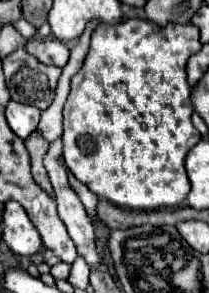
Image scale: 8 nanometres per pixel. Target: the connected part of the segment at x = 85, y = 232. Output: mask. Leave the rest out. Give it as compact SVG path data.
M56 139L56 141L50 143L50 149L48 149L46 157L44 157L44 167L48 169L48 177L50 177L50 183L52 183L52 189L54 189L54 199L58 203L58 215L64 221L64 225L66 225L66 229L68 229L68 233L70 233L76 249L78 249L78 255L88 261L90 269L96 269L100 265L100 253L96 249L94 227L92 227L92 221L90 221L90 217L88 217L78 193L72 189L72 185L68 181L68 169L62 163L62 139Z

